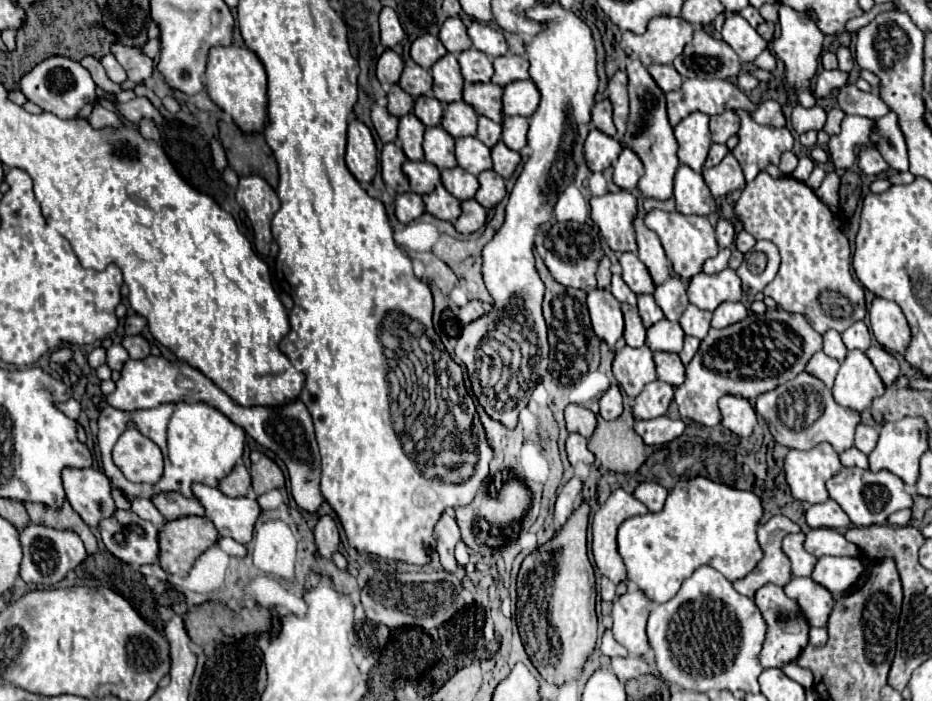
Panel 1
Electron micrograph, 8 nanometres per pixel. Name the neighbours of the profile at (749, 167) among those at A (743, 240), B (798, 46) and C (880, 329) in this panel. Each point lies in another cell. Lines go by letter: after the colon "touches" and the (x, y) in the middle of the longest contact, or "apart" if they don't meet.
A: apart
B: apart
C: apart

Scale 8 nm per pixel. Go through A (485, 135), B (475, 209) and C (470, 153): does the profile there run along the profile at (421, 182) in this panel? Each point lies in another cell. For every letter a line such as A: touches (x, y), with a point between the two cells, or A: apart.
A: apart
B: apart
C: apart

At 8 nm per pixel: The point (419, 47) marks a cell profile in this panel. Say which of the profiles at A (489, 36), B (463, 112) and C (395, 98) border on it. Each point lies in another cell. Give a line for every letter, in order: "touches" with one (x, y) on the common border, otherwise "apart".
A: apart
B: apart
C: apart

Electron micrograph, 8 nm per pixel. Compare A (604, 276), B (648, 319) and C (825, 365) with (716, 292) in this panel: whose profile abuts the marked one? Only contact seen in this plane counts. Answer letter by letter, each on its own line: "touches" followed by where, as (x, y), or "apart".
A: apart
B: apart
C: apart

